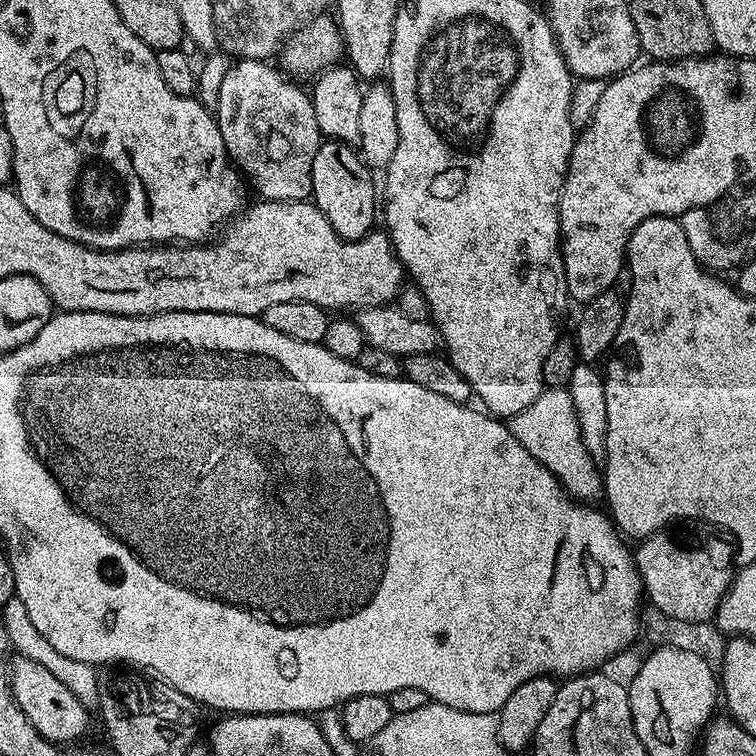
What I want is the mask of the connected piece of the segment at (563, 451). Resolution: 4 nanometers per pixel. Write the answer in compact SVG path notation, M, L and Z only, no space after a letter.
M545 387L526 410L511 417L510 427L514 438L542 462L563 486L565 492L573 500L581 502L596 502L602 496L602 472L597 461L586 450L586 442L582 442L582 430L578 430L578 414L574 414L574 402L570 398L567 387Z

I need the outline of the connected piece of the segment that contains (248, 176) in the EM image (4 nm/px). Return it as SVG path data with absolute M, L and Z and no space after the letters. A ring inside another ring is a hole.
M237 59L231 65L229 73L222 81L222 88L219 91L217 106L214 109L214 115L218 126L222 130L222 142L226 146L228 156L236 165L241 176L257 193L255 194L261 200L308 200L312 194L312 167L314 166L314 154L320 148L322 137L318 130L318 118L314 118L314 106L312 105L311 95L299 88L299 83L293 82L279 67L271 68L271 63L262 60L241 60Z

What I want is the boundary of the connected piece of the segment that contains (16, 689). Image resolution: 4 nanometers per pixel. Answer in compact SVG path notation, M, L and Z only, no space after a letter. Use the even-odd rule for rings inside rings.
M16 654L11 657L10 671L8 674L12 683L12 697L16 705L30 718L34 730L46 740L52 741L57 746L65 746L71 740L80 740L88 732L89 705L83 704L42 662L34 662L30 658Z

